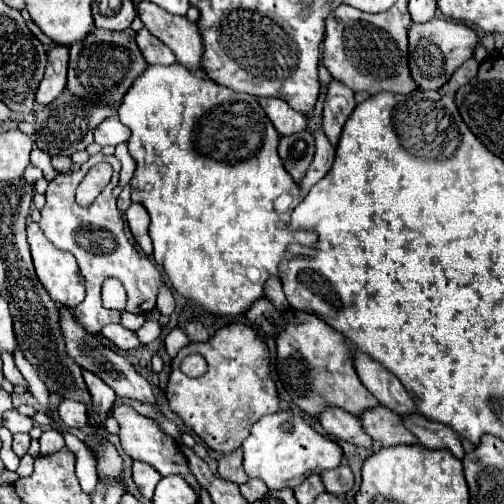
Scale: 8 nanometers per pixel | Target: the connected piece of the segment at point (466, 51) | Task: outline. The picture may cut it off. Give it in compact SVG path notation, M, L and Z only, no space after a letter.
M433 18L425 24L411 24L409 28L409 70L415 86L419 90L439 90L451 74L469 60L477 46L477 34L465 24Z

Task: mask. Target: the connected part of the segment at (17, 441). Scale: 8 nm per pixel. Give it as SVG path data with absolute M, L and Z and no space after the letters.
M15 434L15 436L13 436L13 452L15 452L19 458L25 456L27 450L29 450L29 442L31 442L29 434Z

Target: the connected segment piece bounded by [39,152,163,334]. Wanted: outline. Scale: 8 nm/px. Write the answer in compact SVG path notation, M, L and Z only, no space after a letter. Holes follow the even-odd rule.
M95 154L91 156L81 170L77 172L69 172L69 174L57 174L51 182L49 188L45 192L47 196L47 204L41 210L41 230L43 234L49 238L49 242L59 248L59 250L67 250L77 258L79 270L85 278L85 290L87 296L81 304L77 304L71 312L75 316L75 320L91 334L99 334L103 326L111 324L111 322L119 322L121 320L121 312L119 310L107 310L101 304L101 284L107 278L117 278L125 292L127 292L127 306L125 312L133 312L133 314L145 314L149 310L155 308L155 300L159 294L159 288L163 284L163 276L157 270L157 266L149 260L143 258L127 240L125 230L123 230L123 216L115 206L115 196L111 194L111 190L117 186L119 180L119 170L121 170L121 162L115 156L105 156L105 154ZM97 162L109 162L113 166L113 178L107 184L107 188L99 194L99 200L95 200L87 210L77 206L75 202L75 188L77 188L77 176L85 176L87 170L97 164Z

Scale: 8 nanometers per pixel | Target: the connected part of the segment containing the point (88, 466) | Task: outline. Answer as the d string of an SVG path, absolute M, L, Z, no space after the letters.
M61 432L61 434L65 438L65 446L69 450L73 450L77 456L77 480L79 480L83 492L93 494L97 484L99 484L99 478L95 472L95 458L93 458L91 450L73 434L69 434L69 432Z

